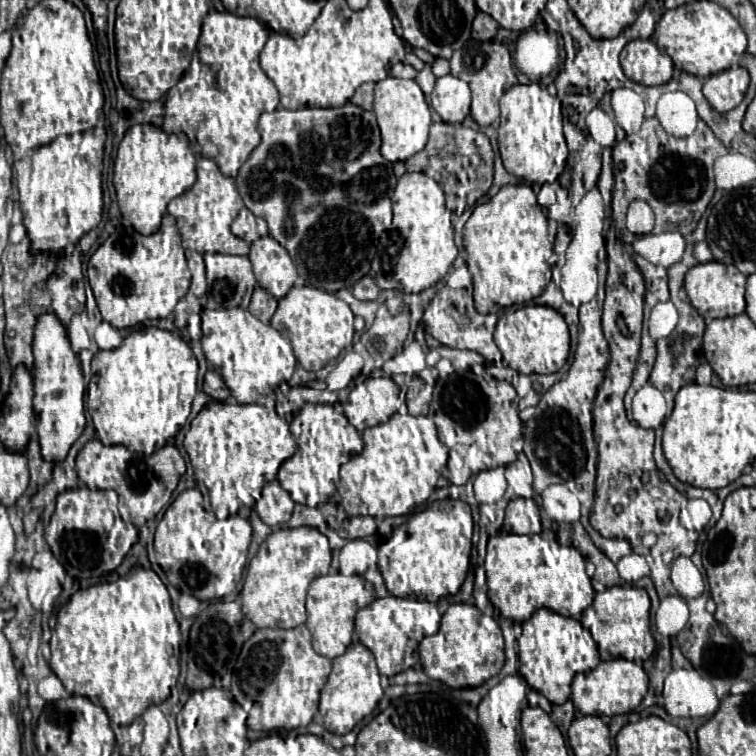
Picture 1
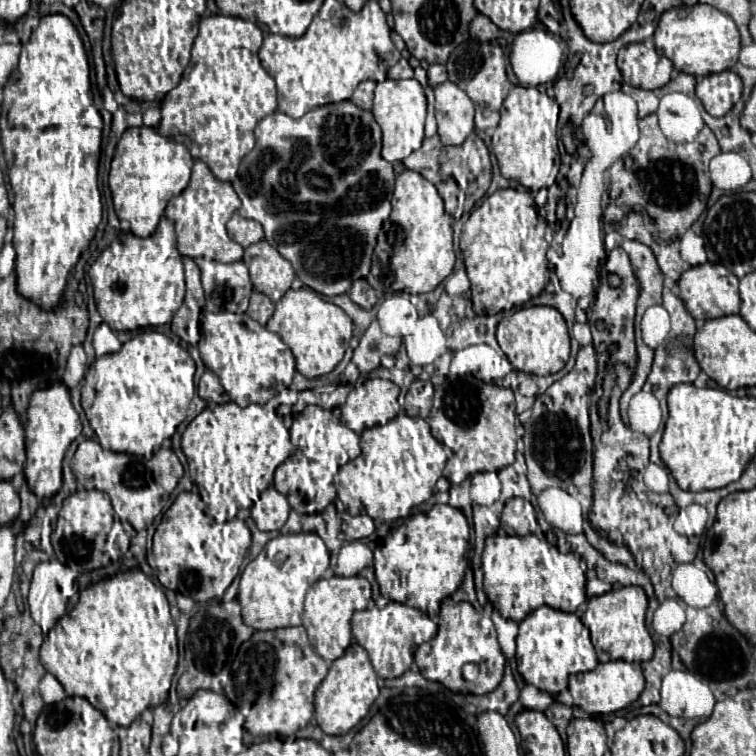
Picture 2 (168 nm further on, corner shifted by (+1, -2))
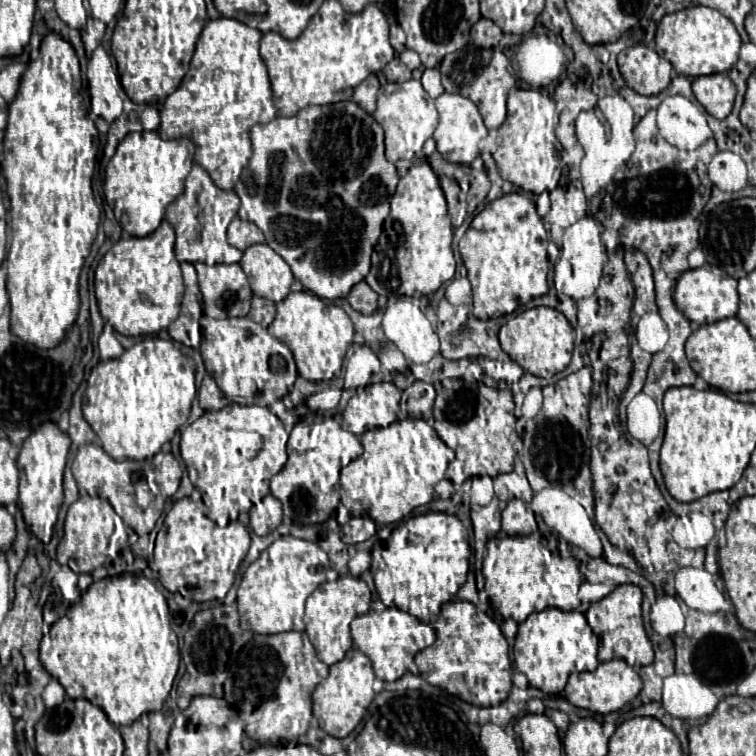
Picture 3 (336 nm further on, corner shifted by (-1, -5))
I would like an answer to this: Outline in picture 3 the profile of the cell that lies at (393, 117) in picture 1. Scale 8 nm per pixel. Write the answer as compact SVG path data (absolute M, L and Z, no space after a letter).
M408 80L404 84L390 84L390 82L382 84L374 118L384 128L386 158L390 162L412 160L422 150L424 142L434 134L434 128L438 124L438 112L434 100L426 94L426 90L418 80Z

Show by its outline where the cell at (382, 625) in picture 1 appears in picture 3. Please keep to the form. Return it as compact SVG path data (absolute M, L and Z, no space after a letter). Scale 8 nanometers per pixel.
M384 608L382 612L370 610L368 614L354 618L350 628L352 628L354 646L372 660L376 678L386 680L386 682L398 680L408 670L408 666L414 662L416 652L424 650L436 640L436 632L430 624L420 622L416 616L400 608Z

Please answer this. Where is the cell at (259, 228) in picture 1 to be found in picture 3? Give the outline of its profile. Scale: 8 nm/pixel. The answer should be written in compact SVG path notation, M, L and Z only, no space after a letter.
M236 216L228 226L228 242L238 250L246 250L252 244L264 242L264 234L254 222L244 222Z

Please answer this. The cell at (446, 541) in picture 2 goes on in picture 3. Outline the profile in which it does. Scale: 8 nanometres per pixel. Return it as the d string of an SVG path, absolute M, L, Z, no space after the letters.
M428 512L402 522L388 540L378 540L372 548L370 572L384 606L408 610L422 622L434 624L440 606L446 604L466 582L470 544L466 526L446 512Z

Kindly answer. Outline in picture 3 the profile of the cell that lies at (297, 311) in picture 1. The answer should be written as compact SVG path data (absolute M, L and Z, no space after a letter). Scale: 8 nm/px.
M304 290L290 292L280 304L276 304L276 308L278 312L274 322L268 326L268 332L292 350L298 374L310 382L330 380L338 376L346 350L354 338L354 324L350 316L332 302Z

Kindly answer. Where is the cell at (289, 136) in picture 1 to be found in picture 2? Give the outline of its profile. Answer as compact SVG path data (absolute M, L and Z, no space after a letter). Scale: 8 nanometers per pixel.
M340 101L340 103L330 103L330 105L316 107L316 109L308 111L304 117L300 117L300 119L292 119L292 117L280 113L280 111L274 111L272 115L264 117L262 121L258 121L258 125L254 129L254 135L256 135L256 147L242 159L238 177L232 181L234 191L242 199L240 213L244 217L248 217L248 219L258 221L264 227L266 241L284 259L288 259L292 263L298 279L306 287L310 287L316 293L326 295L326 297L334 297L334 295L346 293L356 279L364 279L370 273L370 257L372 257L372 251L376 247L376 235L382 229L382 223L390 215L390 199L392 199L392 193L394 193L394 171L392 171L392 165L388 161L384 161L382 155L380 155L380 137L382 137L382 133L380 133L378 123L374 121L372 111L362 111L352 101Z

